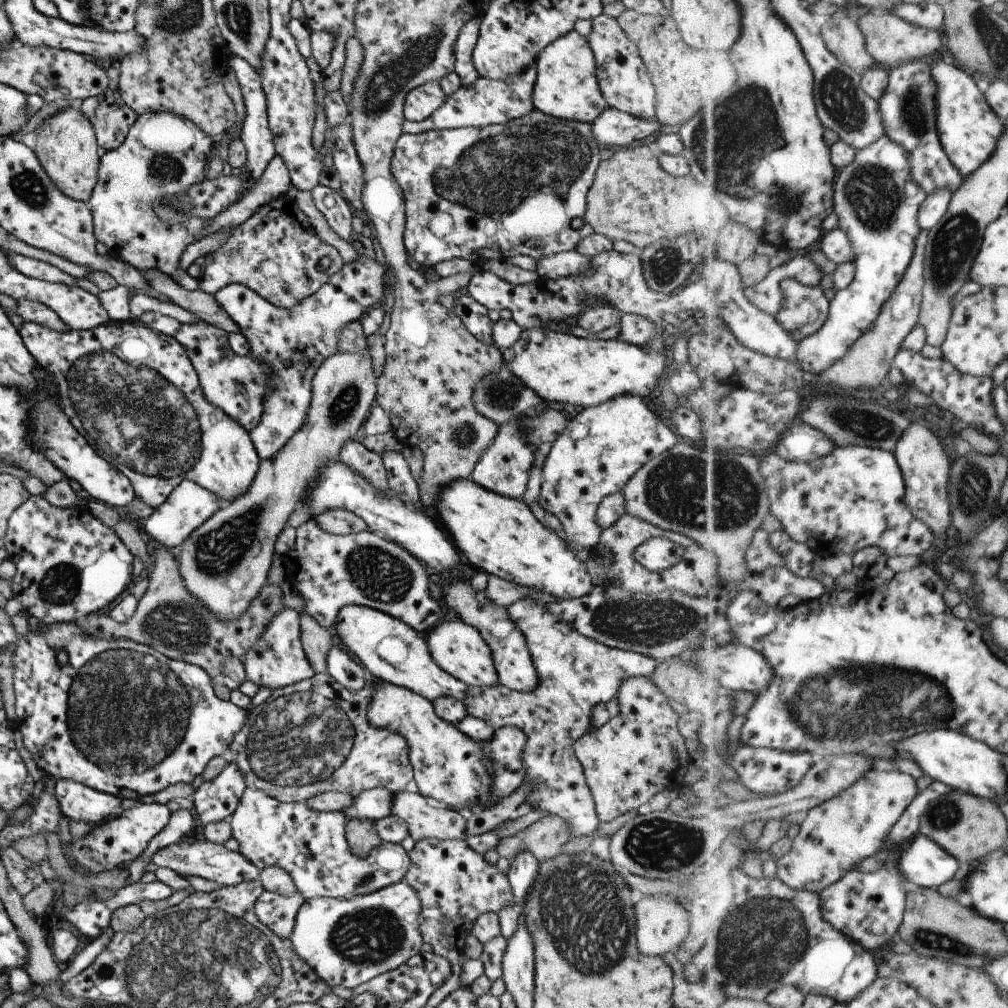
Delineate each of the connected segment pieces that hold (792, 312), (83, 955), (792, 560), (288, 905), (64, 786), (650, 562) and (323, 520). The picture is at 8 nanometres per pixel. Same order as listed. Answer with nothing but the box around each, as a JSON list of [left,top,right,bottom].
[[776,277,830,343],[58,927,114,983],[770,528,817,578],[253,891,303,940],[53,779,121,826],[633,537,683,572],[312,509,367,535]]

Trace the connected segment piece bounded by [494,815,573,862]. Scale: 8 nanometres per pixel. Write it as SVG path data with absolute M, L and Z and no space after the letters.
M546 815L539 818L539 820L526 827L524 830L520 830L517 834L499 839L494 849L500 857L505 857L508 861L518 852L529 851L531 854L535 855L535 858L539 862L557 856L561 852L561 846L571 838L573 838L573 836L570 833L570 826L561 817Z

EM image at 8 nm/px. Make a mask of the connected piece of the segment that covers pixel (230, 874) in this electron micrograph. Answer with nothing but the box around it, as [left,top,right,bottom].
[150,838,259,887]

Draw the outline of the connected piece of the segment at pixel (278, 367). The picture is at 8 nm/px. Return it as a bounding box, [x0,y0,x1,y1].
[215,255,387,460]

